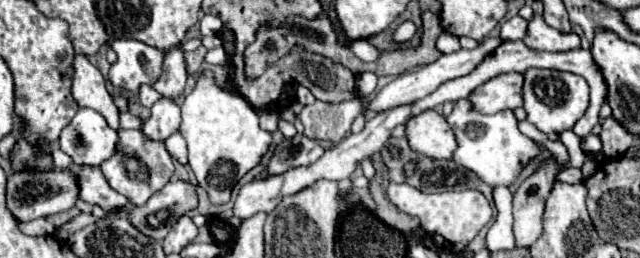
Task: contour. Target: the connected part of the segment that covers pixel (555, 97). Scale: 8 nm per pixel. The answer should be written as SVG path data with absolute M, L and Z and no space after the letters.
M528 69L524 71L524 85L522 85L522 97L524 97L524 109L526 119L536 125L542 133L546 133L548 139L558 141L562 131L572 131L576 121L586 113L588 109L588 83L584 77L576 77L574 73L564 71L552 71L552 69Z

